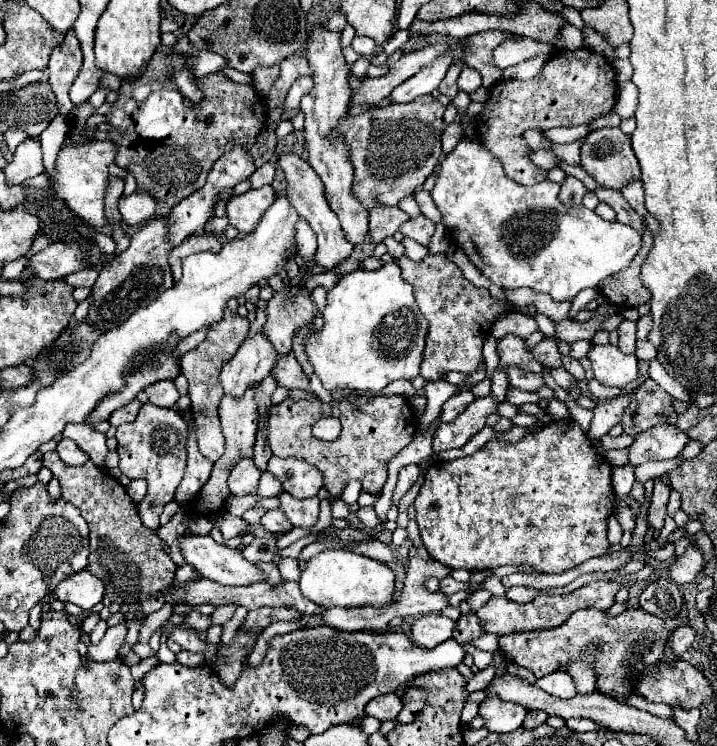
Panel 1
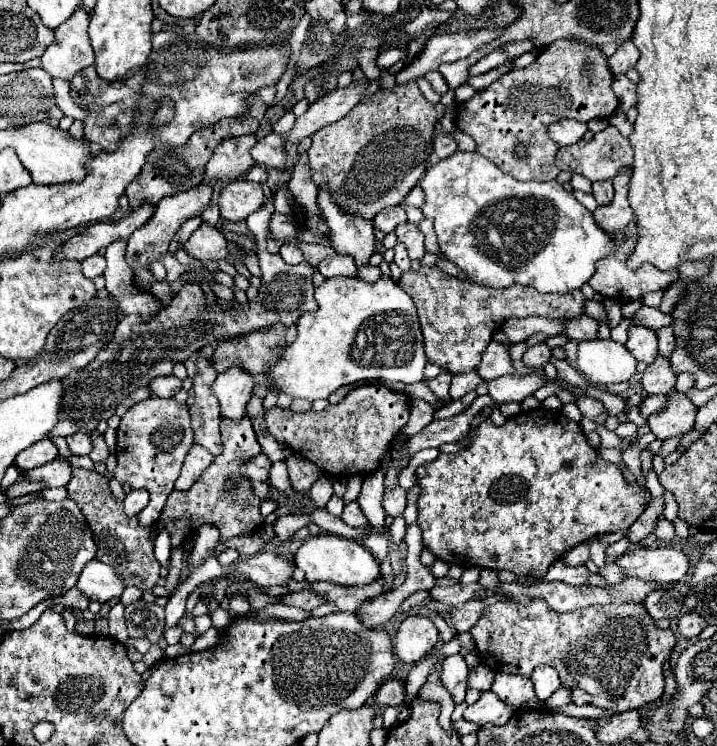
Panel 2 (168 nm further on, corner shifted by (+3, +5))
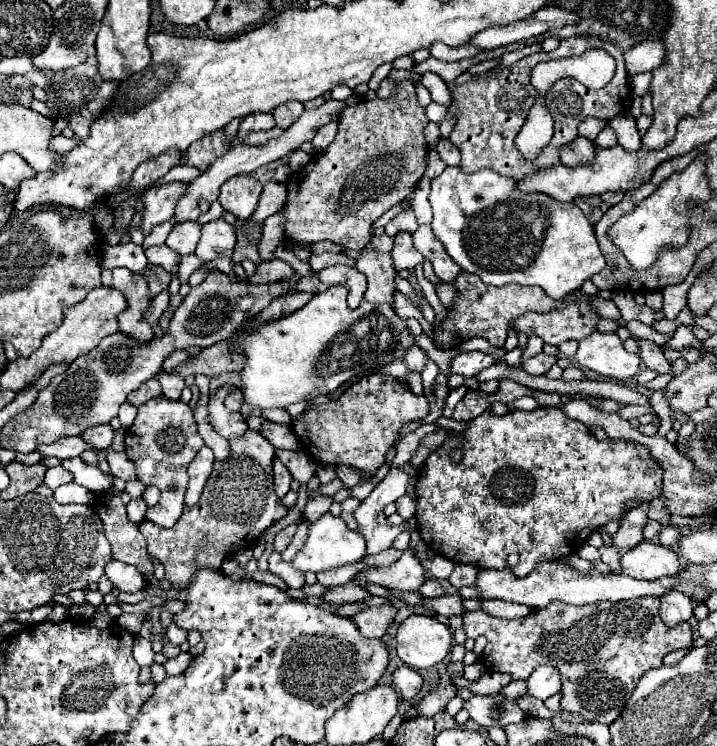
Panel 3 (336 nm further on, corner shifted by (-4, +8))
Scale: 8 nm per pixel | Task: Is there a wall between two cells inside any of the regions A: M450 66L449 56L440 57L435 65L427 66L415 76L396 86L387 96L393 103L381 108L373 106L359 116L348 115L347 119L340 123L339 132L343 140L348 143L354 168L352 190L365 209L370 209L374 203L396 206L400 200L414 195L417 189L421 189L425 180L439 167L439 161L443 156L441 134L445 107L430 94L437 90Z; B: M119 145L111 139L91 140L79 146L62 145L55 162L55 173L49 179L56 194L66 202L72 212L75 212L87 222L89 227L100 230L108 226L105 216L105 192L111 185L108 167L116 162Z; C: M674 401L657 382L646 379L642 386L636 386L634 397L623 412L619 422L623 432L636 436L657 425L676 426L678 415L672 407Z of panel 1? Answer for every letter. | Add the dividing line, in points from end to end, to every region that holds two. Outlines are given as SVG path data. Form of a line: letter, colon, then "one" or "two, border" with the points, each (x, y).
A: two, border (429, 94), (419, 95), (411, 101), (393, 103)
B: one
C: one

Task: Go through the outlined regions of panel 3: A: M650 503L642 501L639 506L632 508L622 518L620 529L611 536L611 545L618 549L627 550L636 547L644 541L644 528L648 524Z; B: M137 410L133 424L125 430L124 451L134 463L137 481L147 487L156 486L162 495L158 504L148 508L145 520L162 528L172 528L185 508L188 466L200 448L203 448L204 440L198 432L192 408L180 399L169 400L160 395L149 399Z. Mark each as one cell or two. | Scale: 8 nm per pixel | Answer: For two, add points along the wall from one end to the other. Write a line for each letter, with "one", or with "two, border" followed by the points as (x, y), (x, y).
A: one
B: one

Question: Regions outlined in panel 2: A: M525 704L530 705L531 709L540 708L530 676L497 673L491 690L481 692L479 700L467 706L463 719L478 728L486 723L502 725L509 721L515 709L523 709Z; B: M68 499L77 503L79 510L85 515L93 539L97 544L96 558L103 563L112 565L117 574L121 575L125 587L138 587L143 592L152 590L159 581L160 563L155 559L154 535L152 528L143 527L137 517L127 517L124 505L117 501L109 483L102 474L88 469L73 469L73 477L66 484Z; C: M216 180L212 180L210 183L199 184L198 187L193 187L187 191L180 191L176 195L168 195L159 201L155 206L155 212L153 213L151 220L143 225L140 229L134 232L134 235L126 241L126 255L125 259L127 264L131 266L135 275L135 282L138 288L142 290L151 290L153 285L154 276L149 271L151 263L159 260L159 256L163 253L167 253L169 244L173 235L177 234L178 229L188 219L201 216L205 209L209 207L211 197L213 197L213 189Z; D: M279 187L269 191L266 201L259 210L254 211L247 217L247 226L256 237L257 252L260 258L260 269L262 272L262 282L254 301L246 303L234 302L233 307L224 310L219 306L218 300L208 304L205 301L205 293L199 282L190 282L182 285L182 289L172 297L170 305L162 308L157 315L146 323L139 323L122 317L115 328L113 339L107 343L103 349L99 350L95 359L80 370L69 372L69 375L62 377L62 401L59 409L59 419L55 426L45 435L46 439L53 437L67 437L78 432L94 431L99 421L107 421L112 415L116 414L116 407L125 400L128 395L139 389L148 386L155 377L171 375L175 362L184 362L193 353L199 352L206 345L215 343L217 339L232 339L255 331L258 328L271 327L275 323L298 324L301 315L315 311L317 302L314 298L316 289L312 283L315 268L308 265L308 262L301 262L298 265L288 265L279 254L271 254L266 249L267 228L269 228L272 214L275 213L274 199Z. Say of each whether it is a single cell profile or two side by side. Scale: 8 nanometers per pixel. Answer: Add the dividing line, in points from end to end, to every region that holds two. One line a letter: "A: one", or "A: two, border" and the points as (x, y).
A: two, border (490, 690), (503, 700), (515, 708)
B: one
C: one
D: one

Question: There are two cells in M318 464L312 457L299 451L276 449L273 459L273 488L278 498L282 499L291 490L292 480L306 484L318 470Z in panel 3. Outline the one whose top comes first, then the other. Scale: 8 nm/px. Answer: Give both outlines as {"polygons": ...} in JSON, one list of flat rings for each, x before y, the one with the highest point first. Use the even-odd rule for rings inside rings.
{"polygons":[[[276,449,275,457,288,468,293,480,298,480,300,484,306,484,318,470,318,464,312,457,304,453,303,449,299,451,288,451]],[[275,457,273,459,273,488,274,493,278,498,282,499,289,490,291,490,292,475,284,464]]]}

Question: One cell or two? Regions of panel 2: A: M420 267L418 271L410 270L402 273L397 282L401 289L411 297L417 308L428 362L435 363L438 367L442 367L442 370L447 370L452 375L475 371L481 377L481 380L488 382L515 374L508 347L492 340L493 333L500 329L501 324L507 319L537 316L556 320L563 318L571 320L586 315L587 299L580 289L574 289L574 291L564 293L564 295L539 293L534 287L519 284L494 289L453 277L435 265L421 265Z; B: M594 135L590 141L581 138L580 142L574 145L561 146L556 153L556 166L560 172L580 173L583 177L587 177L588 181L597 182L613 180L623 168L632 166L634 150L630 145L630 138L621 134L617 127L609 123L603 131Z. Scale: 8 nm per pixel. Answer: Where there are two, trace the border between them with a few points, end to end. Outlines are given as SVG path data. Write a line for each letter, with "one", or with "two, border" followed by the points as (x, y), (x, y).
A: two, border (491, 339), (480, 354), (480, 360), (475, 370)
B: one

